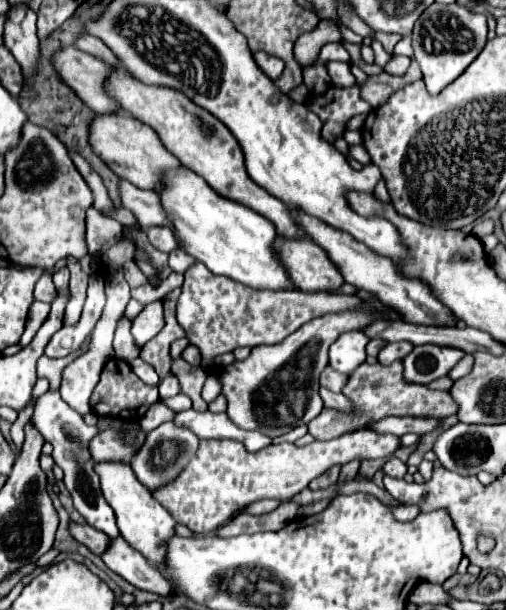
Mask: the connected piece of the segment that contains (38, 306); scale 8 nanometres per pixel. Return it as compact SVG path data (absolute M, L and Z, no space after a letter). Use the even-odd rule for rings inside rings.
M34 301L34 303L32 303L32 309L30 309L30 313L28 313L28 321L26 321L24 335L22 335L20 343L18 343L20 347L26 347L26 345L34 339L36 331L38 331L40 325L44 323L44 317L48 317L48 311L50 311L50 307L48 307L46 303L40 303L40 301Z

